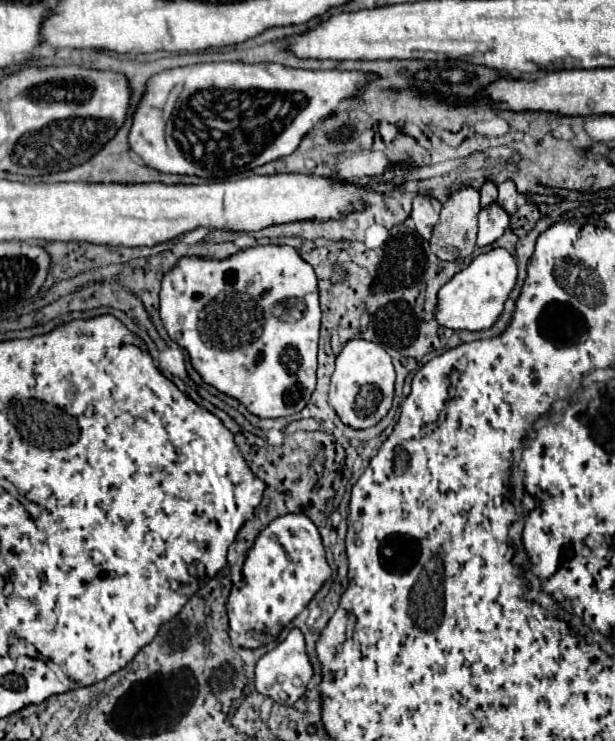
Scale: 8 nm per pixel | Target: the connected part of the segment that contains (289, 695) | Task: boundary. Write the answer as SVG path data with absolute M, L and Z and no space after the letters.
M293 628L283 642L279 642L273 650L261 656L255 668L255 688L259 694L271 698L277 704L295 704L303 694L313 676L311 662L305 652L305 640L299 628Z

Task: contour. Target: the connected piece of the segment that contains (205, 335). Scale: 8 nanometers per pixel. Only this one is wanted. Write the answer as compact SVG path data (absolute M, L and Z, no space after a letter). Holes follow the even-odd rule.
M253 246L223 260L183 256L165 272L159 298L169 338L187 350L193 368L207 384L237 398L261 418L291 416L305 408L315 390L321 306L315 270L293 246ZM275 304L283 304L283 318L275 316Z

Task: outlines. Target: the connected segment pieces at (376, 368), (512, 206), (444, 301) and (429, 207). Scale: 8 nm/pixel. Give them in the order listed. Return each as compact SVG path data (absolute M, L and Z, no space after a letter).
M349 340L335 360L335 372L329 384L329 406L337 412L343 424L351 428L375 426L393 404L395 368L391 356L375 342Z
M507 180L503 184L499 184L499 198L497 202L507 210L507 214L513 214L517 210L517 188L515 188L515 182Z
M493 248L473 258L473 262L457 272L441 290L435 318L451 330L485 330L495 324L503 304L517 282L517 262L505 248Z
M417 194L415 196L411 218L415 222L415 230L425 240L429 240L431 228L439 222L439 212L441 212L441 202L435 196L429 196L429 194Z

